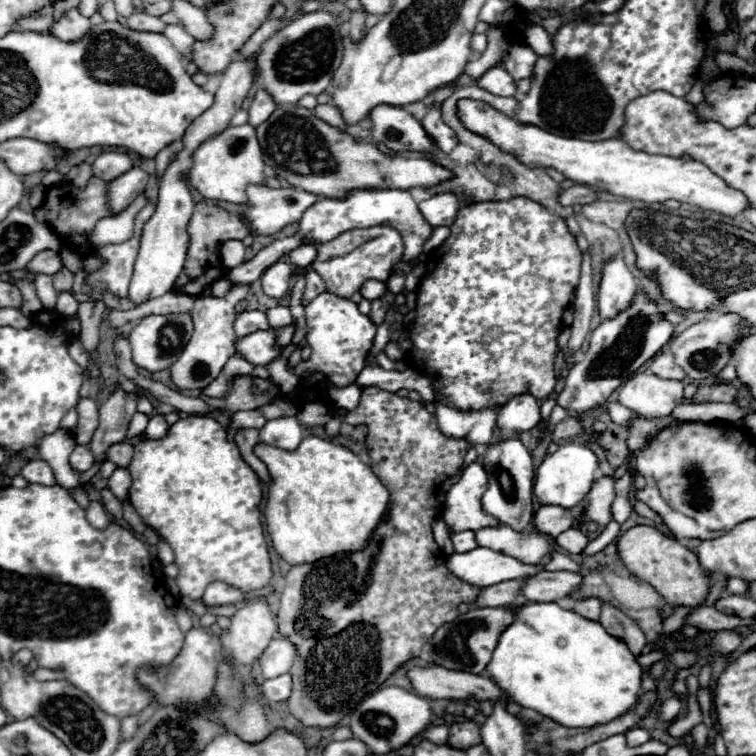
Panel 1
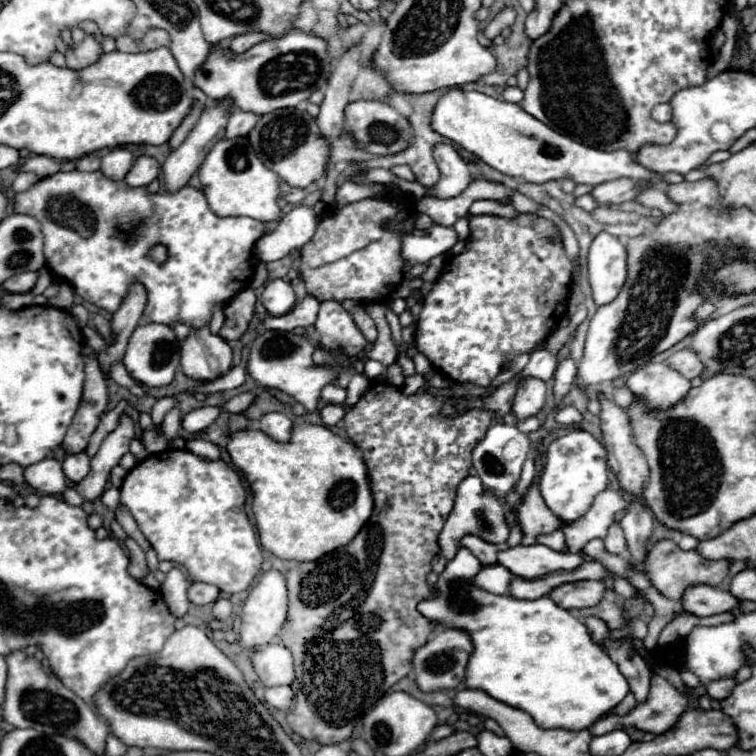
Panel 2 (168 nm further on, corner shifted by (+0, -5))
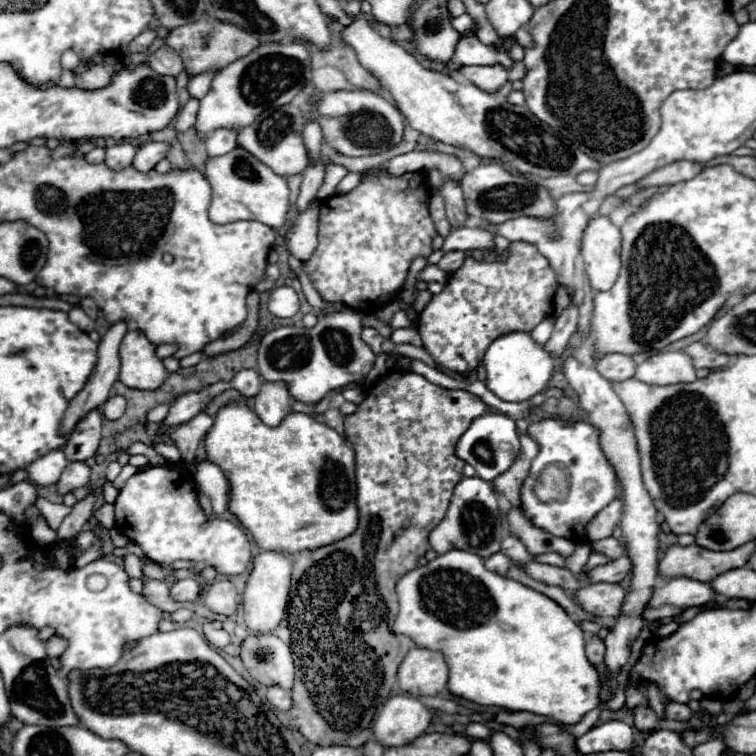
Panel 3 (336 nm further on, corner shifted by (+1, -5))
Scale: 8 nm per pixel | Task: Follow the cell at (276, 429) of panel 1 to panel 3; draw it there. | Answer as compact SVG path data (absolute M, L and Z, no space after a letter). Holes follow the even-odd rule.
M265 381L259 395L255 397L255 413L261 417L265 425L279 425L281 419L289 413L289 405L293 405L293 395L289 393L289 385L283 381L269 383Z

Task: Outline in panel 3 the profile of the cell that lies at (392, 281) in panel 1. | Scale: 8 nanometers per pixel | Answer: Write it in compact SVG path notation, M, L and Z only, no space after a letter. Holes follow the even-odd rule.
M461 227L449 233L449 237L443 243L443 251L497 251L495 247L495 233L489 229L469 229Z

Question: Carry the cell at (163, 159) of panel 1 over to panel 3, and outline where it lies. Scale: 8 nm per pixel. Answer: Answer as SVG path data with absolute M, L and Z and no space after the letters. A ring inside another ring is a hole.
M189 99L185 107L181 107L179 115L177 115L177 131L187 131L195 125L197 119L197 111L199 111L199 101L197 99Z

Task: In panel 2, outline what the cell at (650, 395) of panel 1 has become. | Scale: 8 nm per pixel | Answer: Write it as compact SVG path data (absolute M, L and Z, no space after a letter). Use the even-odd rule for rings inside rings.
M648 363L628 375L626 387L634 397L642 399L650 413L656 413L678 405L690 391L690 381L664 363Z

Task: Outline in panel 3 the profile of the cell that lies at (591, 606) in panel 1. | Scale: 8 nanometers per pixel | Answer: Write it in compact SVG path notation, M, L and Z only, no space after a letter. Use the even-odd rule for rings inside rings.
M593 637L589 643L587 643L587 659L591 665L599 665L603 663L603 655L605 655L605 645L599 637Z

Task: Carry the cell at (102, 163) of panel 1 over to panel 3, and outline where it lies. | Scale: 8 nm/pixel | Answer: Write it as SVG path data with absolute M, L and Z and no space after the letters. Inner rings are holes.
M117 143L117 145L111 145L107 147L107 157L105 157L105 163L111 167L111 169L125 169L133 163L133 157L135 157L135 147L131 143Z

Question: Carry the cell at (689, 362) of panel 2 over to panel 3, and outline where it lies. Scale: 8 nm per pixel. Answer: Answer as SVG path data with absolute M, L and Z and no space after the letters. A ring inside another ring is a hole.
M701 341L689 345L685 351L693 357L697 369L701 369L701 367L707 367L707 369L721 369L721 367L725 367L725 365L729 365L729 363L733 361L731 355L717 353L717 351L713 351L713 349L709 349L709 347L707 347L705 343L701 343Z

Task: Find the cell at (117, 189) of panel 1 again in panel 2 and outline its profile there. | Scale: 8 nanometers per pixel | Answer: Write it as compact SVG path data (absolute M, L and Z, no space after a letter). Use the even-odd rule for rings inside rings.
M138 157L136 163L132 165L132 169L128 171L124 183L128 187L146 187L150 181L154 181L158 177L158 163L152 157Z

